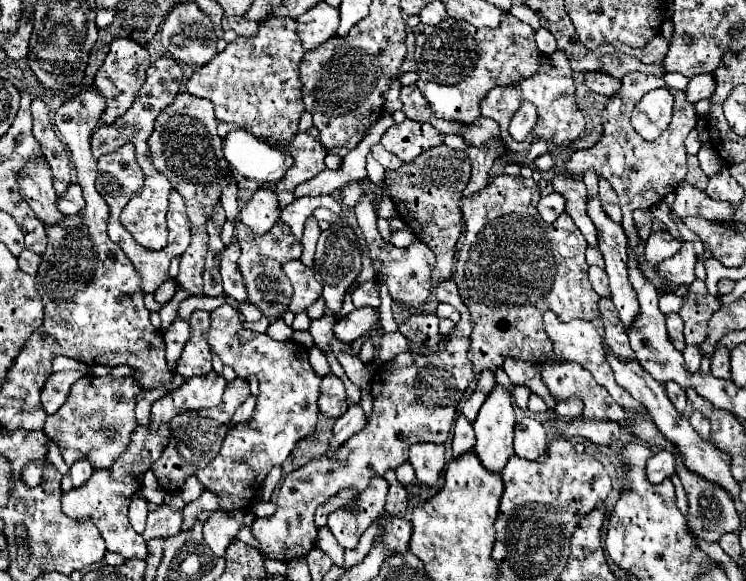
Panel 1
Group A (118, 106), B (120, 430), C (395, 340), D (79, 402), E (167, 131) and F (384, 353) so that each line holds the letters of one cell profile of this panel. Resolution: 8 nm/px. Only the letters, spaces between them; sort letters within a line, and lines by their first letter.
A
B D
C F
E

